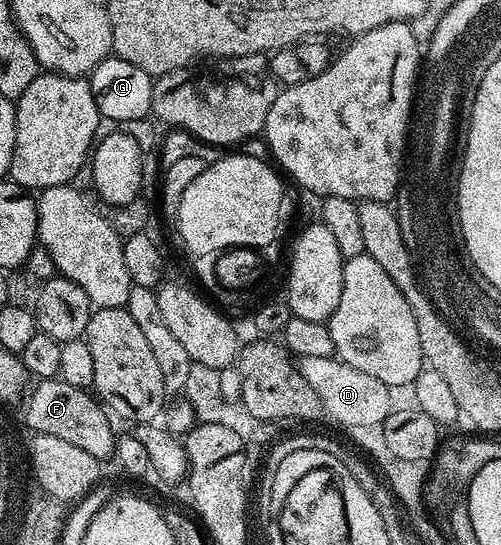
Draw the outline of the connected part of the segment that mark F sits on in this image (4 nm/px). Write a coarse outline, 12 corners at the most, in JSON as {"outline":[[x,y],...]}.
{"outline":[[39,380],[26,399],[35,434],[97,461],[115,454],[111,418],[85,388]]}

